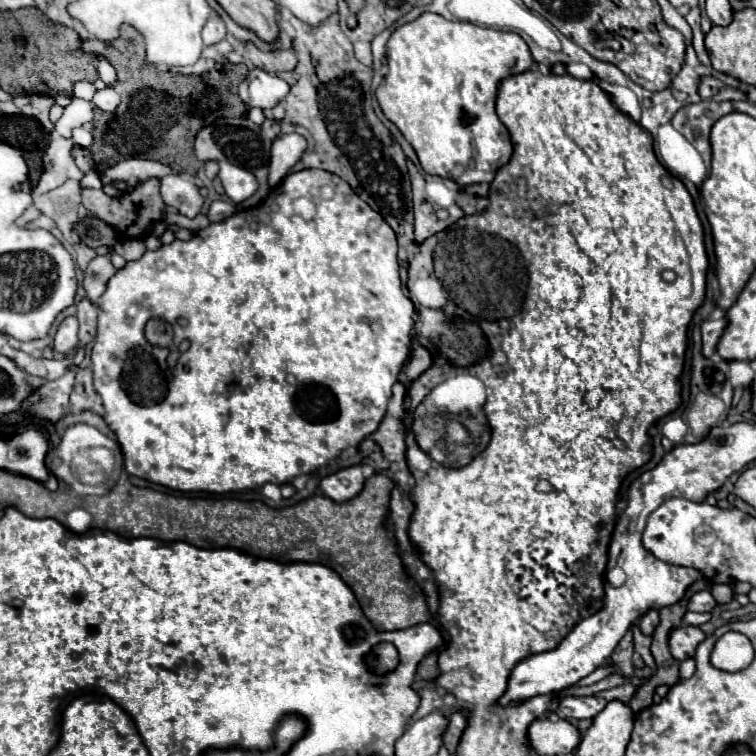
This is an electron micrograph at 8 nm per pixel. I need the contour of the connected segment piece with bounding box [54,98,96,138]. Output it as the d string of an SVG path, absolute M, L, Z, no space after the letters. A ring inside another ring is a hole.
M72 98L70 106L64 108L64 114L62 118L54 124L54 133L64 136L64 138L70 138L72 134L72 128L80 126L80 124L86 124L92 120L94 116L94 102L90 100L82 100L82 98Z

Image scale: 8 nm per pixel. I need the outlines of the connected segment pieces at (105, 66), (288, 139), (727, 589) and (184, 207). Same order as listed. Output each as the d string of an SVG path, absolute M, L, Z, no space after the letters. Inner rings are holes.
M97 54L96 57L98 59L97 69L99 73L99 78L108 86L111 86L117 78L116 70L105 56Z
M282 134L272 142L270 174L268 174L268 184L272 188L284 180L284 176L298 162L304 150L306 150L306 140L300 134Z
M714 584L711 593L718 604L726 604L734 598L732 588L728 584Z
M164 176L160 180L160 196L168 206L176 208L180 214L188 218L200 214L204 204L198 186L184 176Z

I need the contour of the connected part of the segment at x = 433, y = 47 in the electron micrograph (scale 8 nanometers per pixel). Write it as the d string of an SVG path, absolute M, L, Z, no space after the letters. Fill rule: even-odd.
M424 12L416 20L396 28L386 44L388 76L376 90L384 116L398 126L412 144L426 174L450 178L460 186L492 182L496 172L512 156L512 140L494 110L498 82L532 66L532 54L516 32L480 28L468 22L452 22L440 14Z

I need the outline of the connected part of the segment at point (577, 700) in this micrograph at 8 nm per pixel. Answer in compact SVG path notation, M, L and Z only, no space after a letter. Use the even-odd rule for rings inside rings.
M566 696L560 700L556 714L562 719L582 720L604 710L606 700L598 696Z

